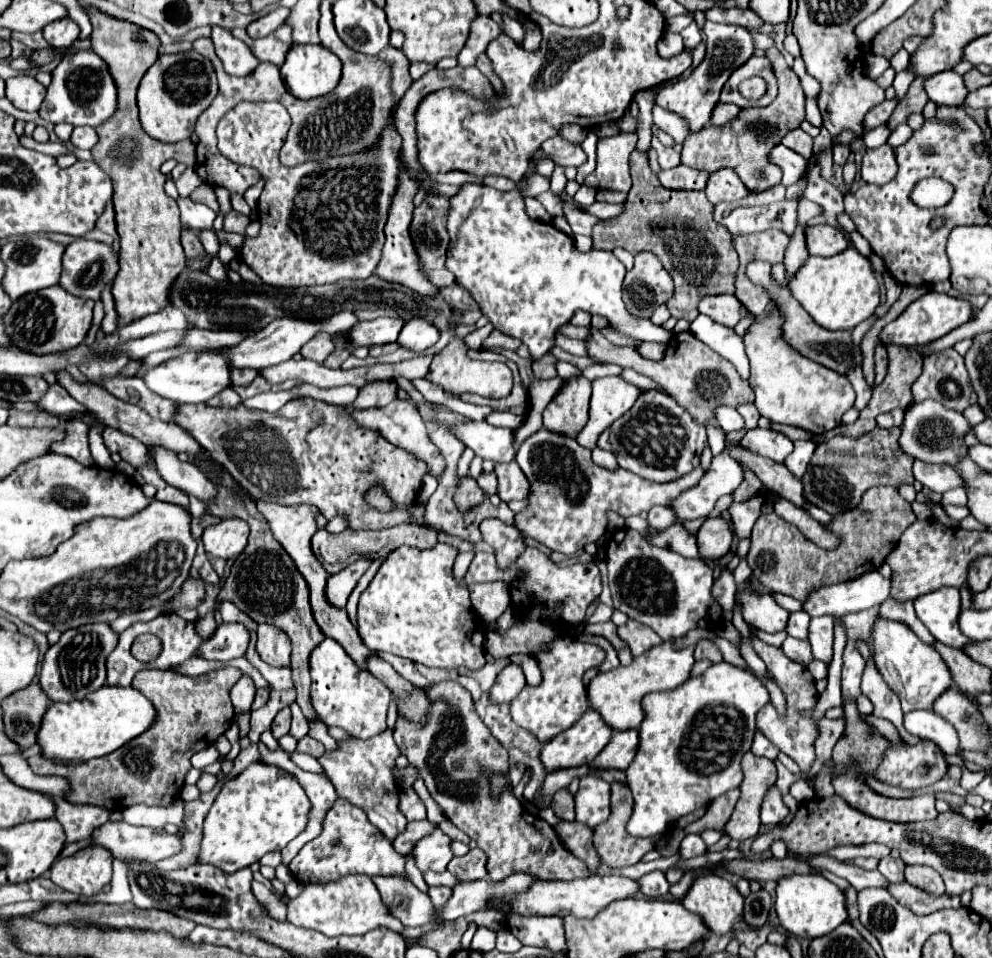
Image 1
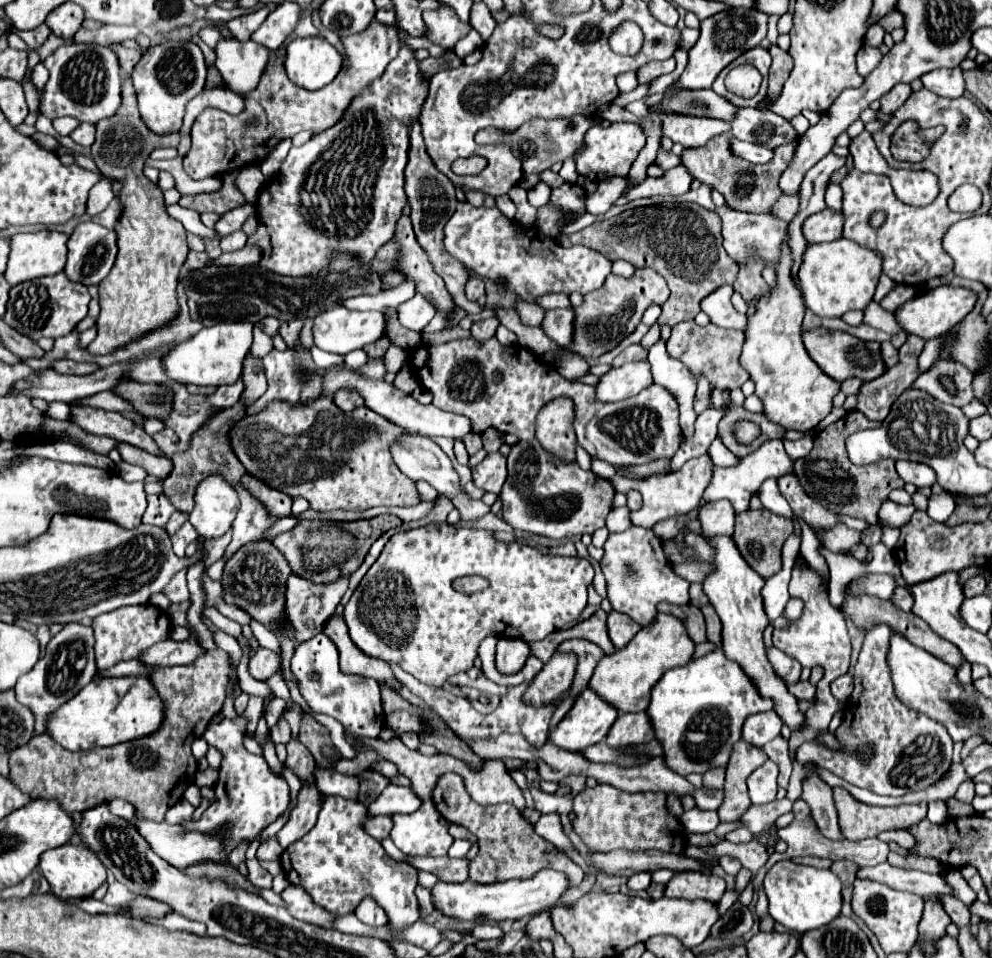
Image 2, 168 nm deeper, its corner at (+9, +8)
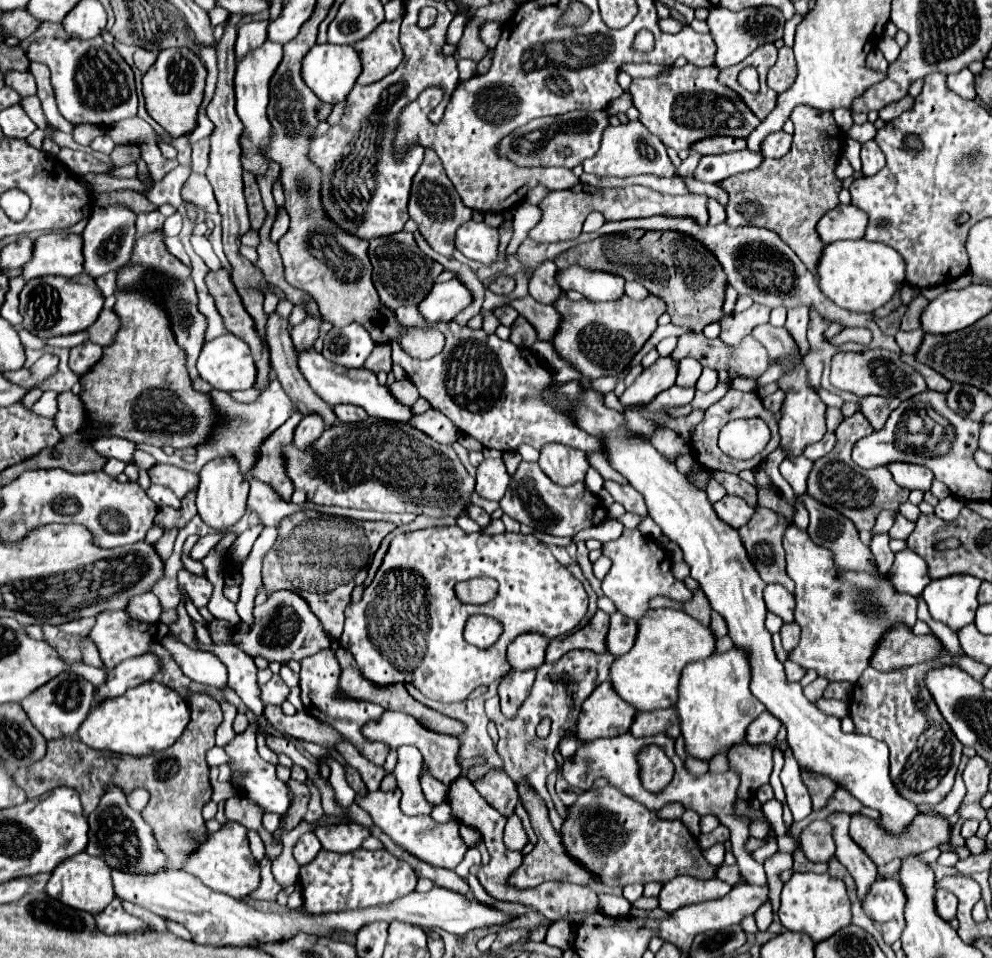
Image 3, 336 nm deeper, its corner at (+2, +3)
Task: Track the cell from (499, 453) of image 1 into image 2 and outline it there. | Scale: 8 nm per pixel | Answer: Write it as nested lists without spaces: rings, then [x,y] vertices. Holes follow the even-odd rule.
[[[327,367],[325,373],[323,373],[323,379],[325,379],[325,395],[333,395],[337,393],[339,389],[349,389],[349,391],[355,391],[363,397],[365,401],[365,407],[369,407],[371,411],[383,415],[385,419],[389,419],[391,423],[411,431],[411,433],[417,433],[417,435],[425,435],[425,437],[435,437],[435,435],[443,435],[443,437],[451,437],[451,439],[461,439],[465,437],[467,433],[471,433],[471,421],[467,417],[461,417],[457,413],[447,413],[447,411],[441,411],[433,405],[421,405],[417,403],[411,395],[399,391],[395,385],[389,385],[385,381],[375,381],[375,379],[369,379],[369,377],[363,377],[359,371],[355,369],[347,369],[347,367]]]

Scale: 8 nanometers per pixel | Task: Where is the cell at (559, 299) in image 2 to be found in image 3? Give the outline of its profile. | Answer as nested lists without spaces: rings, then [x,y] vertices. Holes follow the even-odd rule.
[[[546,260],[530,278],[530,296],[540,304],[554,304],[562,296],[562,290],[556,284],[554,274],[556,274],[554,260]]]

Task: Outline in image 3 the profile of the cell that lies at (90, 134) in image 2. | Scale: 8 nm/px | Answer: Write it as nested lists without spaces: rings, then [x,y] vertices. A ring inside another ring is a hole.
[[[102,134],[102,136],[98,136],[98,138],[92,140],[90,148],[96,150],[96,152],[102,152],[102,154],[110,154],[112,148],[114,148],[114,142],[112,142],[112,138],[108,134]]]

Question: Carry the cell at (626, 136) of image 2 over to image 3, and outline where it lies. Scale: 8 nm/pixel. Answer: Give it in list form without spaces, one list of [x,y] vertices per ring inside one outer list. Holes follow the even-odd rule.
[[[638,120],[628,122],[628,124],[620,124],[620,126],[608,126],[602,134],[602,142],[600,142],[600,150],[594,158],[588,158],[586,162],[582,162],[584,172],[588,174],[596,174],[596,176],[616,176],[616,178],[628,178],[628,176],[636,176],[636,174],[656,174],[656,176],[674,176],[676,168],[672,166],[668,154],[666,154],[666,146],[654,138],[654,134],[650,134]]]

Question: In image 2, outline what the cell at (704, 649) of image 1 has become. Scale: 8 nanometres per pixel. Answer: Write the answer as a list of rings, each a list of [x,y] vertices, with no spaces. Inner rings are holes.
[[[659,603],[657,605],[657,611],[663,611],[663,613],[671,613],[675,617],[679,617],[685,627],[687,627],[687,633],[691,635],[691,639],[695,643],[703,643],[707,641],[705,637],[705,621],[703,621],[703,613],[699,607],[687,603],[687,605],[671,605],[671,603]]]

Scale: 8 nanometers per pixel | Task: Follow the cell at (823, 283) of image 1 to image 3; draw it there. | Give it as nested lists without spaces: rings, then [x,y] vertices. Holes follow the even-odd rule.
[[[840,240],[824,246],[816,272],[818,288],[836,306],[850,312],[874,312],[892,298],[896,286],[904,280],[904,262],[894,248],[882,242]]]

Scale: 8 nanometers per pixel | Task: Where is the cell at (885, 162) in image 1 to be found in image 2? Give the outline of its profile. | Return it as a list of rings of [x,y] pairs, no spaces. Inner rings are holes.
[[[863,131],[863,133],[857,135],[855,139],[851,139],[849,151],[851,151],[853,165],[855,165],[857,171],[885,175],[887,169],[891,169],[891,167],[887,165],[887,161],[883,159],[883,155],[879,153],[879,149],[877,149],[871,133],[867,133],[867,131]]]

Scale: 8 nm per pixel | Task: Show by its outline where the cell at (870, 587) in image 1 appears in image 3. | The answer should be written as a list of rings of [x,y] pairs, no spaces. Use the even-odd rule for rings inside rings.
[[[910,548],[896,552],[894,564],[888,572],[888,580],[896,592],[910,596],[918,596],[930,582],[926,574],[926,562],[922,562],[922,558]]]

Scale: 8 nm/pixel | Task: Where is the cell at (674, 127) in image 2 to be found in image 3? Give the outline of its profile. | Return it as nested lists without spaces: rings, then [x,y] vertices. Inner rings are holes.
[[[714,136],[714,138],[702,138],[690,146],[690,150],[706,156],[706,154],[722,154],[722,152],[736,152],[744,150],[746,142],[742,138],[730,138],[730,136]]]

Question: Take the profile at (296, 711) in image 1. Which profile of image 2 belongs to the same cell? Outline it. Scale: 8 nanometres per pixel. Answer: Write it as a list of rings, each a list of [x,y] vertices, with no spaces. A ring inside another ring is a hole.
[[[281,719],[277,725],[273,725],[269,729],[269,735],[271,735],[271,741],[277,745],[277,743],[283,743],[287,745],[287,741],[291,739],[291,729],[289,729],[289,723],[285,719]]]

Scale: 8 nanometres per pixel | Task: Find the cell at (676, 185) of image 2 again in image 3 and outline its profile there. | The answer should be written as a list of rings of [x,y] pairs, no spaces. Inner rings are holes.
[[[578,182],[576,186],[568,190],[556,190],[550,192],[542,202],[542,220],[530,230],[530,238],[536,242],[558,242],[576,238],[582,230],[582,224],[586,216],[594,210],[602,212],[606,220],[624,220],[624,218],[644,218],[654,214],[670,214],[670,216],[692,216],[696,222],[706,224],[708,222],[708,210],[706,210],[706,196],[696,194],[684,194],[684,196],[666,196],[660,192],[654,192],[644,186],[626,186],[626,188],[594,188],[590,184]]]

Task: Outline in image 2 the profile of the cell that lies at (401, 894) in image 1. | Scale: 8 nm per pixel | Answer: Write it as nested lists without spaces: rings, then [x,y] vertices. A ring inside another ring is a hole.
[[[363,899],[359,903],[359,907],[355,909],[355,915],[359,921],[363,921],[365,925],[371,925],[371,927],[381,927],[381,925],[387,925],[387,915],[385,911],[371,899]]]

